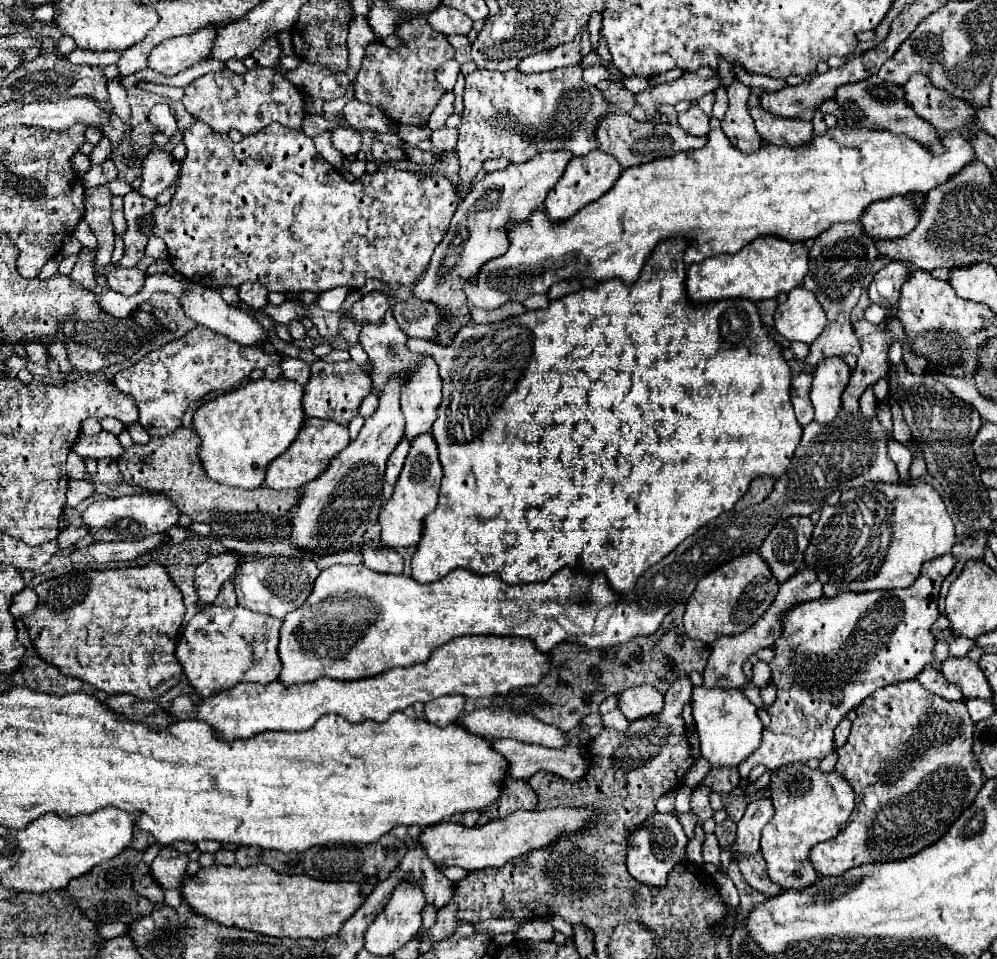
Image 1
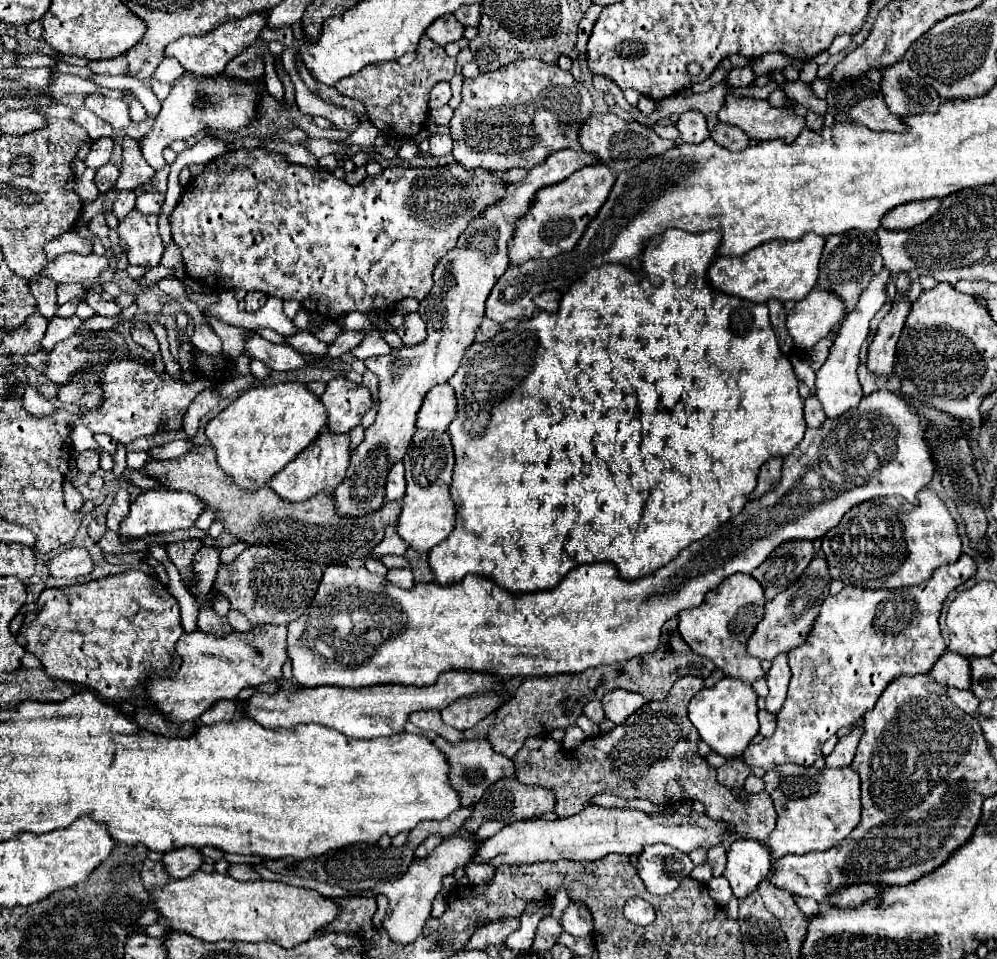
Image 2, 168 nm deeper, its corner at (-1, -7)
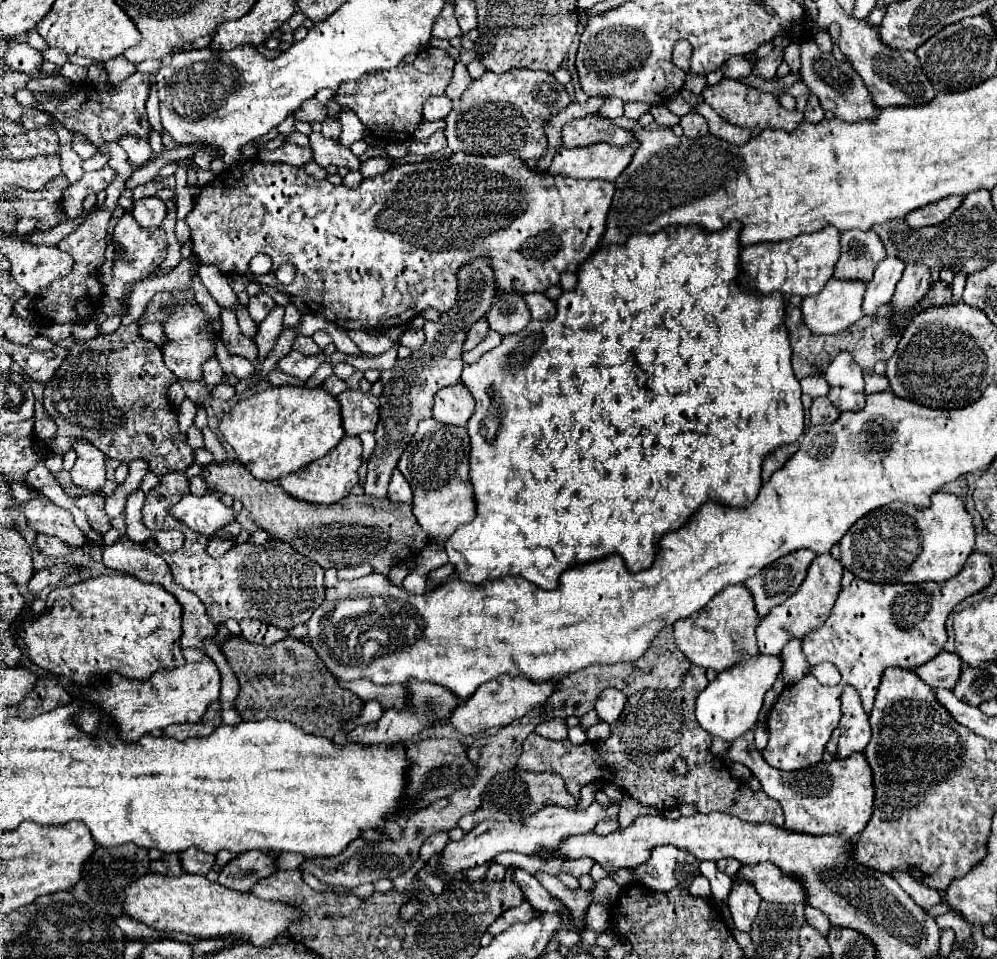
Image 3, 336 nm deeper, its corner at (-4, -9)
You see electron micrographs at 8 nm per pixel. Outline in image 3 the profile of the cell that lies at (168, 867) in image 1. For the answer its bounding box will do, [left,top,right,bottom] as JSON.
[180,848,216,874]

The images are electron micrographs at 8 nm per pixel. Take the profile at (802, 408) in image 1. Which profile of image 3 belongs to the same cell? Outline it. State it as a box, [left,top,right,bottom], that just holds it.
[810,396,840,424]

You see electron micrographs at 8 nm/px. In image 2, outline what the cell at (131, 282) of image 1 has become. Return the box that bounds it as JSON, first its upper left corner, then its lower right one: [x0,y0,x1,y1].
[43,252,105,288]

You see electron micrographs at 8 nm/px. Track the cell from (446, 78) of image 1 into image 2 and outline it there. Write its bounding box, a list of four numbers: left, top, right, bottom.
[429,82,451,108]

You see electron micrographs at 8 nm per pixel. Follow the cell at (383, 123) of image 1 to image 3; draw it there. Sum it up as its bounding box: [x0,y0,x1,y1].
[292,98,326,122]

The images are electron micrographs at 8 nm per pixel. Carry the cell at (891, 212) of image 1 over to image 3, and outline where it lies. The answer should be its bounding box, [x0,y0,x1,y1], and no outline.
[906,196,964,228]

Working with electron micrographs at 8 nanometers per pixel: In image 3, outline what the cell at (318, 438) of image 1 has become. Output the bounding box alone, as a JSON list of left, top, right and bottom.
[280,436,362,504]

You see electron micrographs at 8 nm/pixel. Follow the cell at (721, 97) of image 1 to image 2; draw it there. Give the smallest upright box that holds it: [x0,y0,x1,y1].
[717,96,805,142]

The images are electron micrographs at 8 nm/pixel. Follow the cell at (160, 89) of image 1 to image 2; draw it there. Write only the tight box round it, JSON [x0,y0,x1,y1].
[51,72,122,108]

